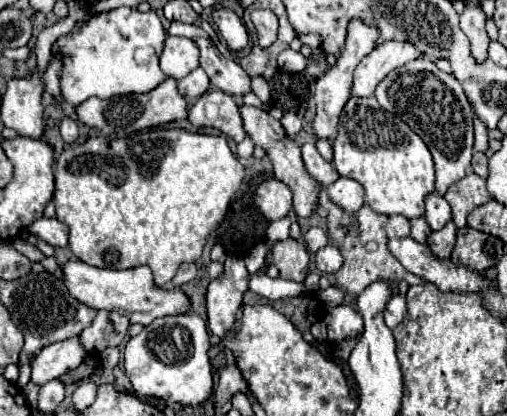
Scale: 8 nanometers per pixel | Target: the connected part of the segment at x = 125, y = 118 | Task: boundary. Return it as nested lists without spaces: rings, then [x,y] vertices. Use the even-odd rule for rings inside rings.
[[[166,78],[158,88],[154,88],[152,92],[146,92],[146,94],[126,94],[126,96],[114,96],[108,100],[90,98],[90,100],[82,102],[80,106],[76,106],[76,116],[80,122],[100,130],[106,136],[126,138],[144,128],[162,126],[162,124],[168,124],[174,120],[184,120],[184,118],[188,118],[188,108],[186,108],[184,96],[180,96],[176,90],[176,80]]]

